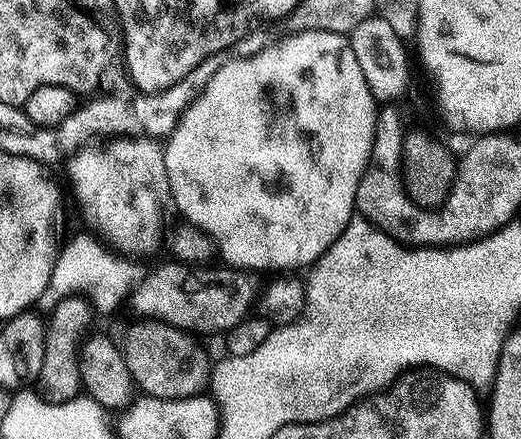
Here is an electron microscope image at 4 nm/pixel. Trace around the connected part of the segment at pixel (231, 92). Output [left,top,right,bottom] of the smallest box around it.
[164,31,379,271]

